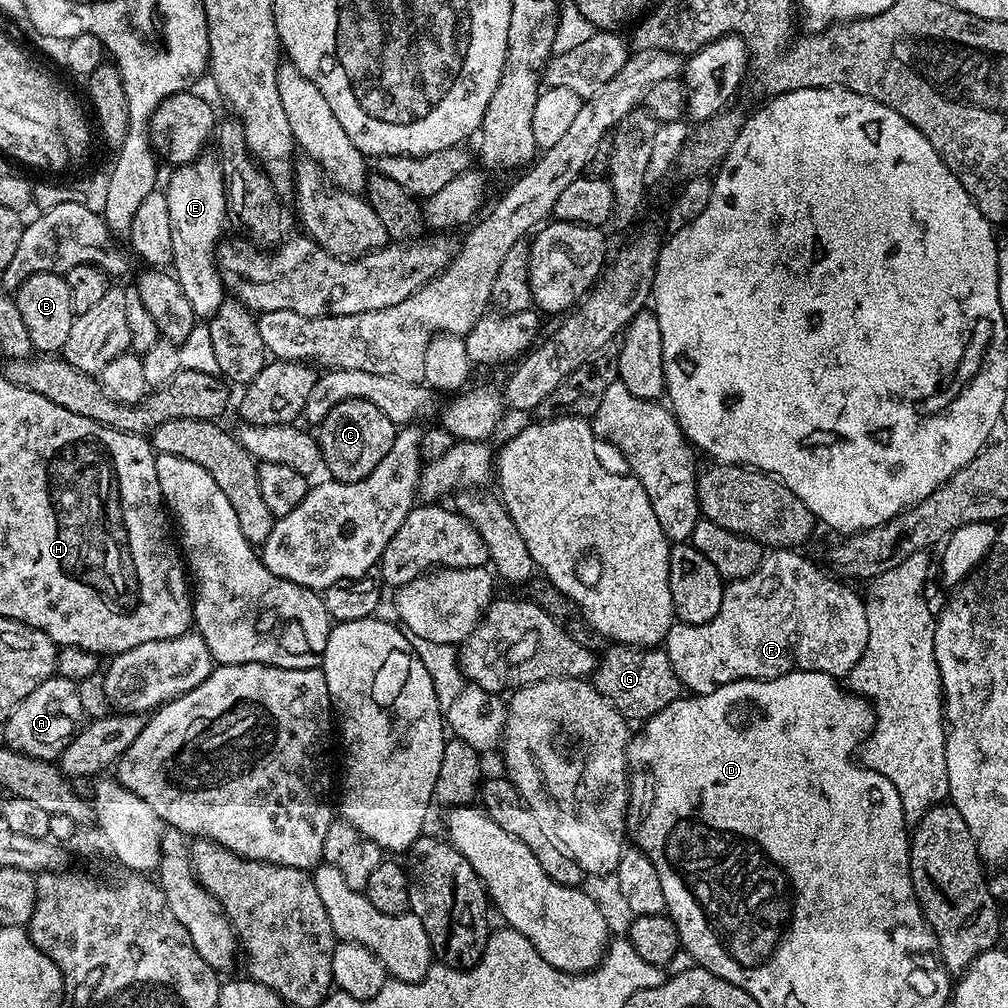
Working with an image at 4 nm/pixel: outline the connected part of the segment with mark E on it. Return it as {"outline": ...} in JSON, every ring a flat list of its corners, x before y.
{"outline":[[201,154,196,160,171,169,172,177,163,189,166,194,166,206,170,206,170,226,174,238,174,254,172,255,171,271,182,286,182,294,186,294,186,302,194,310,197,318,212,317,226,299,224,279,220,277,218,267,218,249,225,235,224,223,229,223,228,195,224,193,224,175,220,169,219,159,215,155]]}

